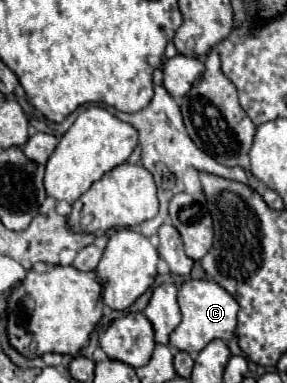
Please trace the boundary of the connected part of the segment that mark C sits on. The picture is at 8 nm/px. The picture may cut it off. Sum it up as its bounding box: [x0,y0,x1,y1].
[169,279,239,355]

